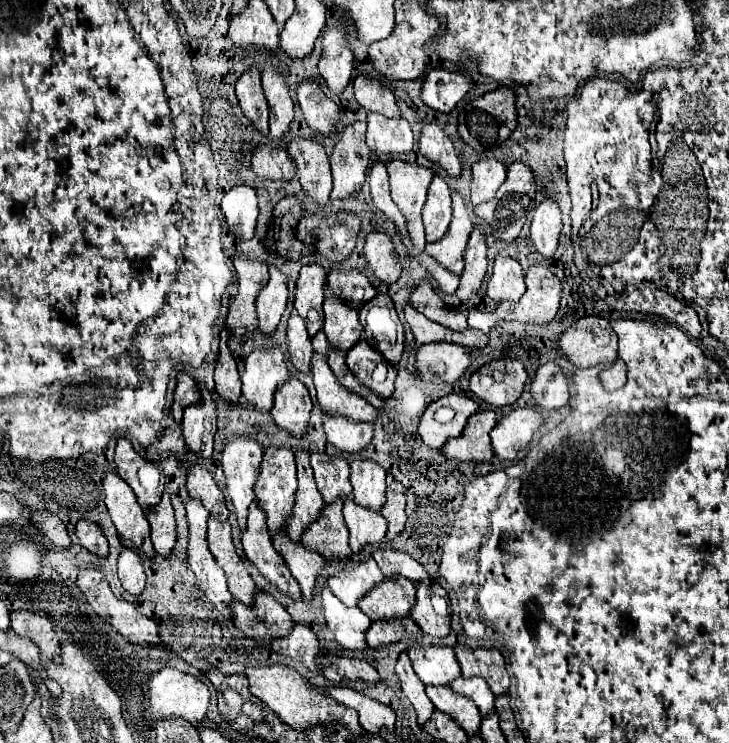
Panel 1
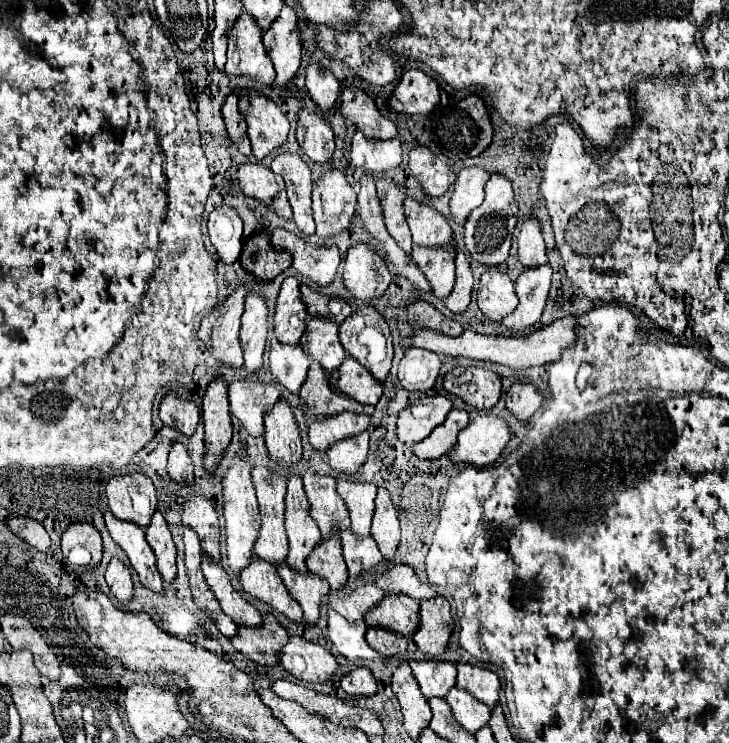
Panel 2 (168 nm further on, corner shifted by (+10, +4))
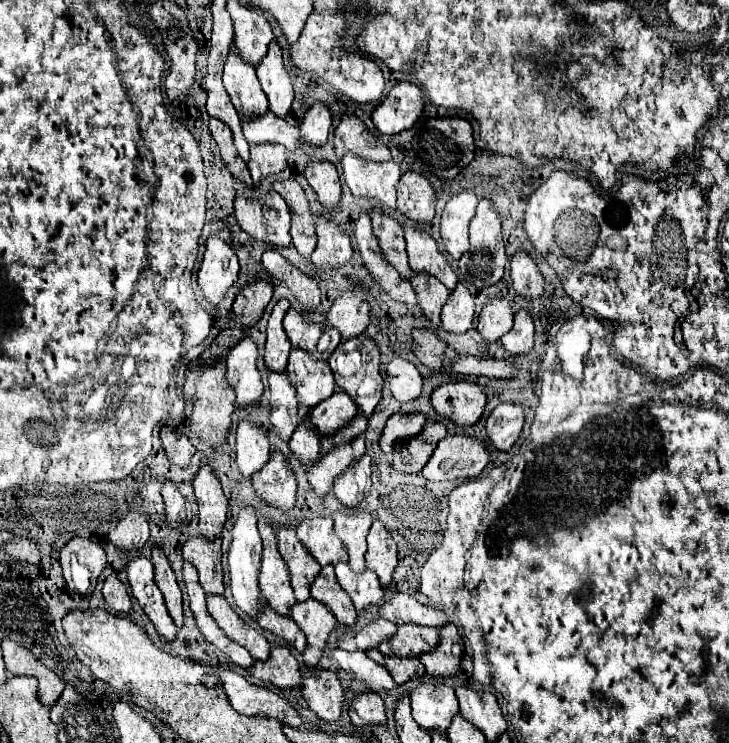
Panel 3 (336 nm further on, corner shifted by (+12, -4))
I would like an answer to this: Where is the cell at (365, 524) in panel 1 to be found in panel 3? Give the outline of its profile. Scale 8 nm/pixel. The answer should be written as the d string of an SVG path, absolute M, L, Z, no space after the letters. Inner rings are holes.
M338 563L336 567L336 579L340 587L348 593L352 599L352 605L356 607L358 615L362 615L368 607L380 605L384 597L384 589L380 587L376 575L372 571L364 571L360 575L352 573L352 569L346 563Z

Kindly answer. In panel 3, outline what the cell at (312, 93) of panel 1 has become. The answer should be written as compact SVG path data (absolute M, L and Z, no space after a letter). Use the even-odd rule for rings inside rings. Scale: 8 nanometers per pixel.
M318 161L318 163L310 163L304 175L308 185L314 189L318 203L326 211L336 211L340 207L340 195L342 195L336 167L332 163Z

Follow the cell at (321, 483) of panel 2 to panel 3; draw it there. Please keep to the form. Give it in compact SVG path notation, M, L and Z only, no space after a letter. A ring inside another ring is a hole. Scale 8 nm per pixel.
M332 517L302 521L302 525L298 525L296 529L296 535L322 567L336 565L338 561L348 561L348 553L344 551L338 535L334 533Z

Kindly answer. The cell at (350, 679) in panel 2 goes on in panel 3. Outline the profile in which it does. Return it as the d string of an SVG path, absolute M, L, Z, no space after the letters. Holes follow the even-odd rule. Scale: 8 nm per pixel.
M362 693L350 705L350 719L354 725L386 725L384 701L378 693Z

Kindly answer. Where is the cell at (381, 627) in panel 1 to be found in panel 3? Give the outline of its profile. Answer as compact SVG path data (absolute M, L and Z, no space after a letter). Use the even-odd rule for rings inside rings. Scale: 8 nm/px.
M372 649L366 653L372 661L376 661L378 665L386 667L390 671L390 675L394 677L394 681L398 685L404 685L406 681L410 681L412 677L420 677L424 675L424 665L418 659L392 659L386 655L380 655L378 649Z

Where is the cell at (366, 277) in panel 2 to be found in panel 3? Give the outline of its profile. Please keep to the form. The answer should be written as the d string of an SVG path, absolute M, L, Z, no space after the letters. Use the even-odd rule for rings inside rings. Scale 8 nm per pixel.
M356 285L352 291L342 293L332 305L332 309L326 315L324 327L334 327L342 335L342 343L360 335L366 335L366 327L370 321L368 315L368 303L362 301L366 295L366 289Z

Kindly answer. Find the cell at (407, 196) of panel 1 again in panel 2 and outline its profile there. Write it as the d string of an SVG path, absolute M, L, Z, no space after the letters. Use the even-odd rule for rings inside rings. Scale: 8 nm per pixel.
M378 177L376 187L378 187L378 199L380 199L382 209L384 209L384 221L386 221L388 233L396 239L396 243L406 253L410 253L412 235L410 235L410 229L406 227L406 217L404 217L406 187L394 183L388 177Z

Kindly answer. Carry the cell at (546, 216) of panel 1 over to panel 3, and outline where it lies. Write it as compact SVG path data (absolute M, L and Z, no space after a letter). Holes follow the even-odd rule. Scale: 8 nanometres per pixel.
M518 251L514 259L510 259L510 277L514 291L524 299L536 299L544 293L544 277L534 259L524 251Z

